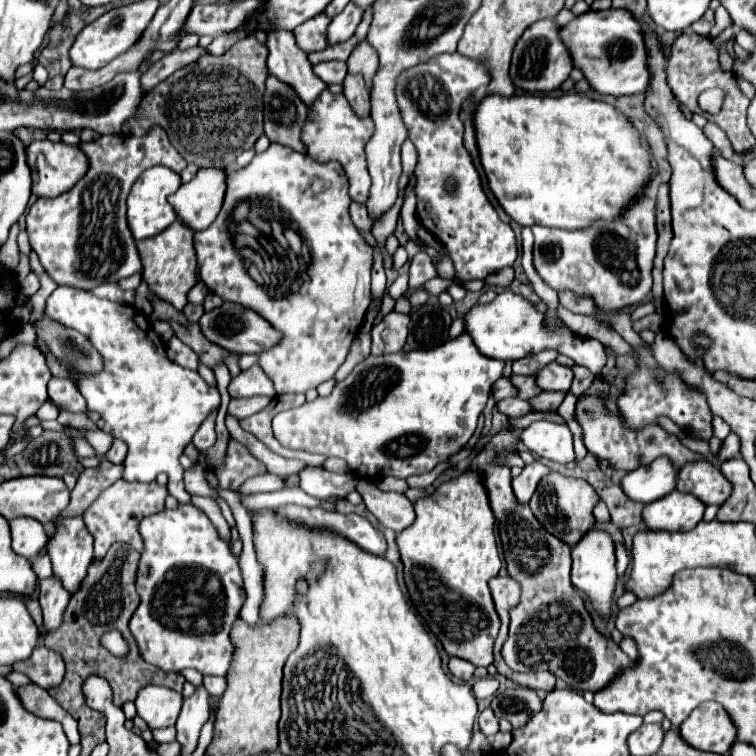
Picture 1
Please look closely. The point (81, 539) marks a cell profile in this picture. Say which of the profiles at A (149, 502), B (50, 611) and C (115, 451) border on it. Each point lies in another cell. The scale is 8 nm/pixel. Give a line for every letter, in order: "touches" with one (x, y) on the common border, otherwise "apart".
A: touches (91, 537)
B: touches (61, 586)
C: apart

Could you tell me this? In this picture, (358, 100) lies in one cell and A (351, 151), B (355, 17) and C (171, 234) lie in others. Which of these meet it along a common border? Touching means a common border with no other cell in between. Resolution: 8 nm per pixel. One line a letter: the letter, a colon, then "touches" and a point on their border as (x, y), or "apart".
A: touches (353, 107)
B: apart
C: apart

